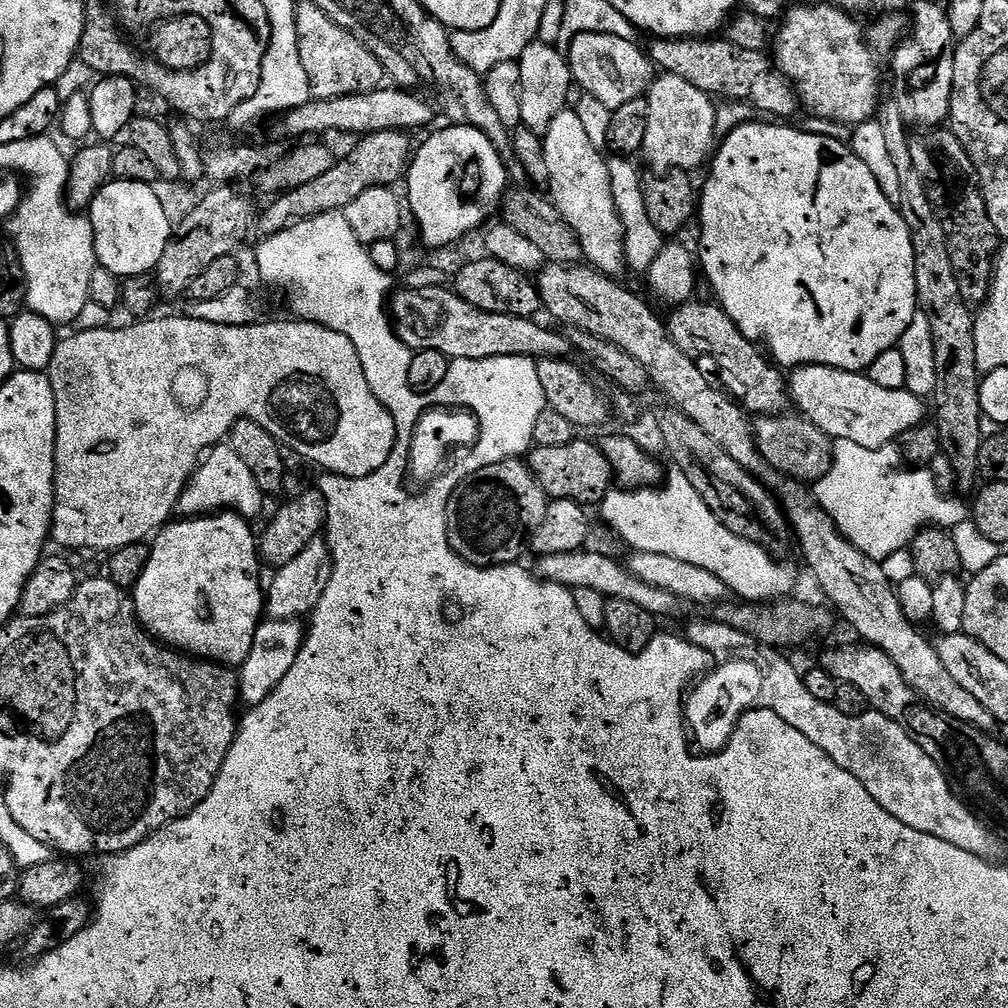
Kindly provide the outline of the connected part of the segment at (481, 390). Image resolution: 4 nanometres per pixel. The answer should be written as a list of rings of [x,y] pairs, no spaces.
[[[529,356],[453,360],[446,382],[435,388],[430,398],[437,405],[477,409],[479,420],[484,420],[477,457],[473,457],[468,467],[471,473],[494,466],[494,462],[523,457],[533,447],[534,426],[538,423],[538,414],[546,407],[536,361]]]

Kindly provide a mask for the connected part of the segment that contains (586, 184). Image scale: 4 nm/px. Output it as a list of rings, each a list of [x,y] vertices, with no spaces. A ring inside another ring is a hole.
[[[565,110],[557,114],[554,122],[542,134],[544,153],[546,154],[546,170],[548,171],[547,191],[550,190],[552,204],[566,218],[568,225],[578,234],[578,242],[582,242],[584,260],[598,272],[606,276],[619,277],[620,271],[625,271],[623,223],[615,208],[614,194],[611,193],[610,170],[605,153],[590,143],[582,121],[578,119],[575,110]]]

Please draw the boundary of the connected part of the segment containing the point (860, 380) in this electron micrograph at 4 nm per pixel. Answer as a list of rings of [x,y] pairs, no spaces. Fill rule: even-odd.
[[[805,364],[797,368],[790,376],[790,398],[797,404],[799,411],[814,426],[818,426],[833,441],[845,440],[858,442],[858,446],[867,448],[886,448],[893,442],[899,441],[906,430],[914,430],[925,423],[925,401],[921,397],[910,394],[904,388],[886,390],[874,382],[864,372],[847,372],[837,368],[827,368],[821,364]]]

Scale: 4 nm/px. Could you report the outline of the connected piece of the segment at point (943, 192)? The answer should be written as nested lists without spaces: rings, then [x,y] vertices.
[[[944,126],[917,131],[908,145],[910,158],[914,158],[914,170],[918,170],[918,178],[922,178],[926,186],[930,206],[934,206],[942,222],[954,278],[958,278],[958,290],[962,290],[962,298],[968,305],[983,305],[992,290],[992,270],[1002,247],[1002,237],[994,230],[994,222],[990,222],[974,162],[970,162],[962,142],[958,142],[955,134]]]

